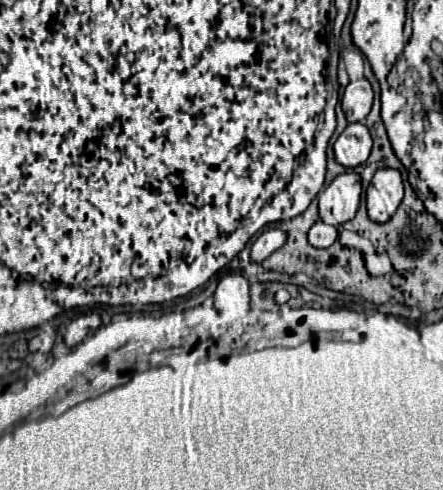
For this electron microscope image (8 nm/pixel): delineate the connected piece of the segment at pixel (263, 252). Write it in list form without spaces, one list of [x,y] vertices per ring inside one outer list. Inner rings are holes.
[[[272,229],[272,231],[264,231],[252,245],[250,251],[250,261],[252,263],[262,263],[270,253],[274,253],[276,249],[280,249],[286,243],[286,233],[280,229]]]

